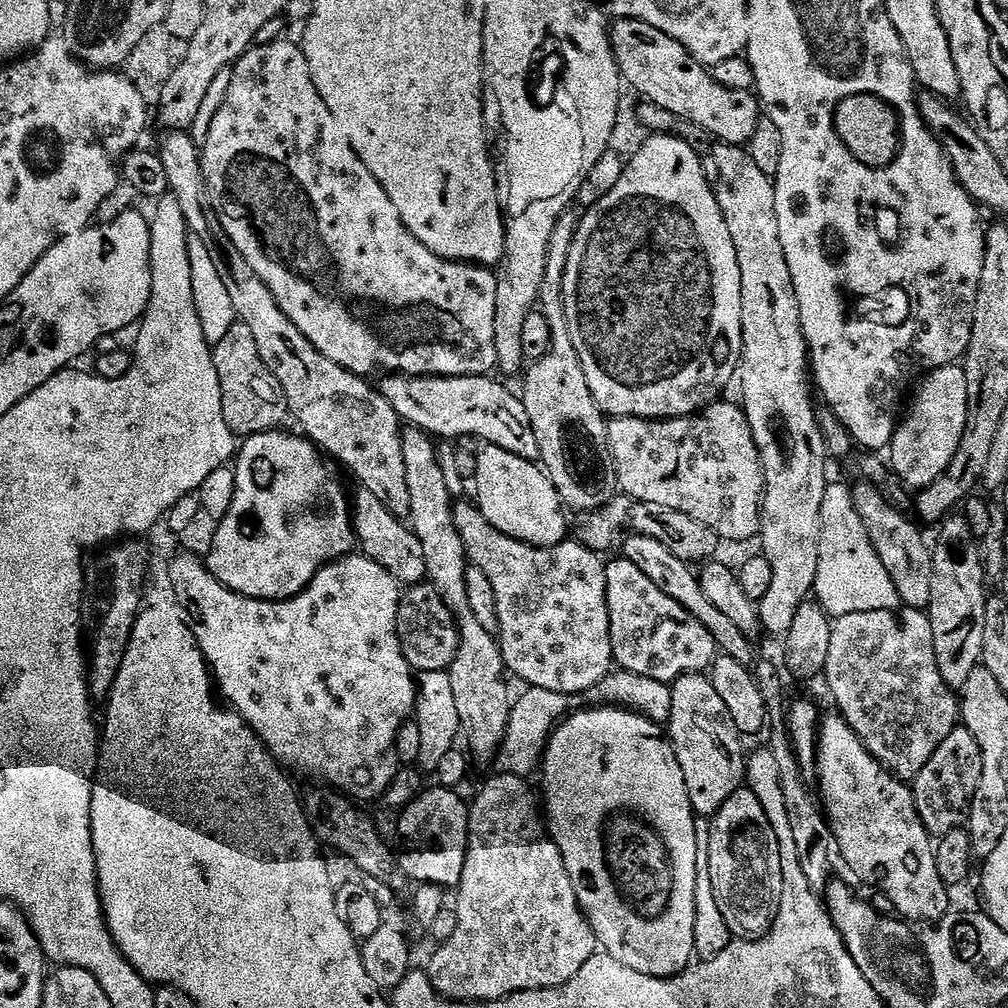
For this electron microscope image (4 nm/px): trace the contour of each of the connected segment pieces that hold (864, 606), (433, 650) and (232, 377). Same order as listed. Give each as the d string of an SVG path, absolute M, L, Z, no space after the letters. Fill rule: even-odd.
M822 518L819 522L819 570L817 572L817 593L834 594L835 619L848 614L873 612L876 609L894 610L897 607L899 596L890 582L890 576L885 570L881 559L878 558L873 544L869 540L869 532L859 518L852 520L828 520Z
M431 584L409 585L401 595L396 629L403 657L418 674L448 671L459 650L457 610Z
M239 322L232 323L229 332L212 350L214 370L218 370L218 382L222 386L222 414L237 437L257 436L260 432L271 432L279 429L290 413L286 394L270 374L266 362L262 362L262 354L258 354L258 346L254 346L254 334L250 334L250 326Z

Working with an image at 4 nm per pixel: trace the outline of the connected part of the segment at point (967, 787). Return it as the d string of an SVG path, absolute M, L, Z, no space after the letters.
M957 726L953 732L946 734L942 746L934 750L930 762L922 766L914 781L916 809L929 834L943 838L967 825L982 777L984 758L980 740L972 733L971 727Z

